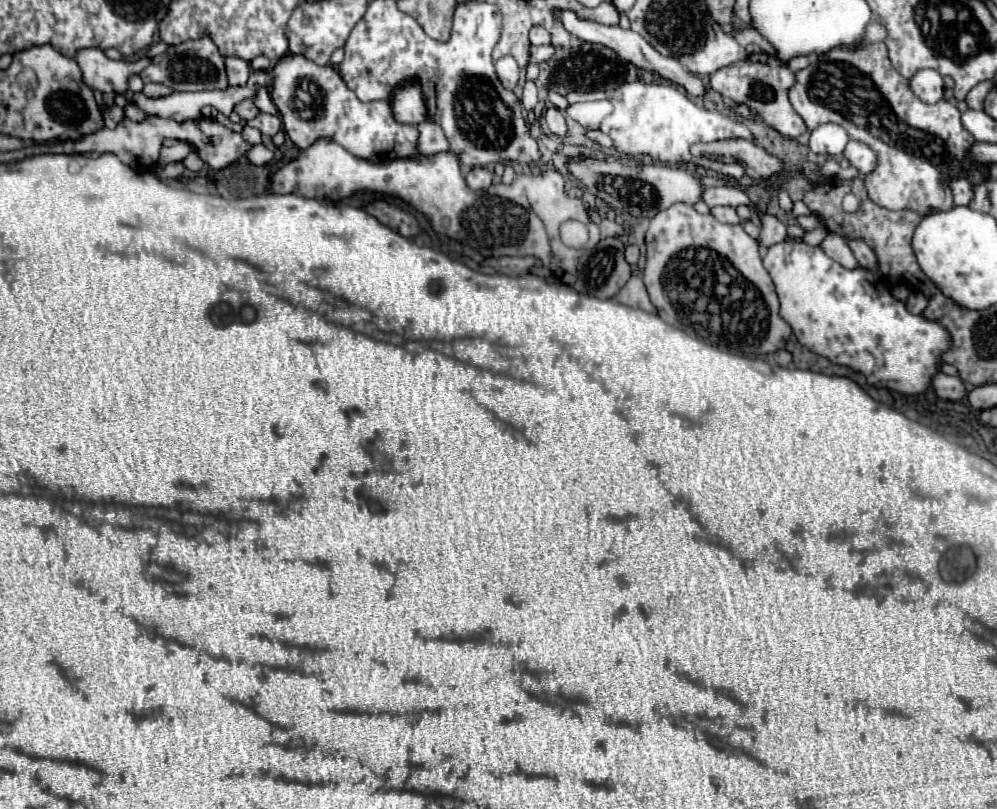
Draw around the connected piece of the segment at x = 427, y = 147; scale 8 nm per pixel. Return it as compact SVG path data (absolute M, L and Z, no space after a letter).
M423 121L417 125L419 129L419 149L421 153L425 155L437 155L437 153L443 153L449 149L449 143L443 135L443 129L433 123L433 121Z

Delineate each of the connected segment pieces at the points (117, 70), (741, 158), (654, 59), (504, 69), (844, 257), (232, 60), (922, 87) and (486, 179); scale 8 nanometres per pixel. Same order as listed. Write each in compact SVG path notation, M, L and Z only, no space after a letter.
M81 49L75 61L81 65L83 81L103 93L125 93L129 89L129 77L139 75L149 63L149 57L135 61L113 61L101 49Z
M715 141L715 143L697 143L691 149L693 155L713 155L719 161L737 161L743 165L745 173L753 181L769 179L771 175L777 175L785 171L785 161L767 153L763 147L751 143L751 141Z
M565 11L563 13L563 25L565 25L565 29L569 31L569 33L573 33L575 37L579 37L579 39L583 39L583 41L587 41L587 43L599 43L599 45L605 45L605 47L609 47L609 49L613 49L621 59L625 59L625 61L629 61L629 63L633 63L635 67L639 67L639 69L645 69L645 71L653 71L653 73L657 73L657 75L661 75L661 77L665 77L665 79L669 79L671 83L675 83L675 85L681 85L681 87L685 87L687 89L687 93L689 95L693 95L693 97L701 97L701 95L705 95L705 85L703 85L703 81L697 77L697 75L693 75L693 73L689 73L677 59L673 59L673 57L665 57L665 55L661 55L657 49L653 49L639 33L633 33L631 29L621 29L621 27L607 27L607 25L597 25L597 23L593 23L593 21L585 21L585 19L579 19L573 11Z
M503 57L495 63L495 73L501 81L501 85L509 91L515 89L517 81L519 81L519 67L517 67L517 61L513 57Z
M835 233L827 235L827 239L821 243L821 249L829 257L833 257L837 263L841 263L845 269L857 269L859 267L857 259L855 259L853 251L849 249L849 245L845 243L845 239L839 237L839 235L835 235Z
M227 57L225 59L225 67L227 67L227 77L229 77L229 83L233 87L243 87L249 79L249 73L251 73L251 67L247 61L239 59L239 57Z
M921 69L909 79L911 91L925 103L937 103L943 99L943 77L935 69Z
M473 167L469 173L467 173L467 185L475 191L481 191L481 189L487 189L491 185L491 179L493 175L485 169L485 167Z

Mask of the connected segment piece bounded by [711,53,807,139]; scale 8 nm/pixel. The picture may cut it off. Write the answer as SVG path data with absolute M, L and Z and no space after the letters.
M757 53L749 55L743 61L737 61L733 65L721 67L711 75L711 87L721 93L725 99L731 99L733 103L747 103L751 109L755 109L767 125L775 127L779 133L795 139L801 133L807 131L805 121L795 113L787 93L795 83L795 73L787 67L787 63L779 61L775 55Z

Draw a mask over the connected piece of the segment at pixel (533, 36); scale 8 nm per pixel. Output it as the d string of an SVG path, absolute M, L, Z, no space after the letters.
M539 25L529 31L529 39L531 39L531 45L549 45L551 43L549 31L543 29L543 27L539 27Z

